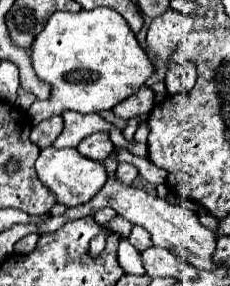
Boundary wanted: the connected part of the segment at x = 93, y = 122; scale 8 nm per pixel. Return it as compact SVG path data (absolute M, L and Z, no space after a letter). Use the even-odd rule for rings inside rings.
M65 111L63 119L65 119L65 129L53 143L57 147L77 147L81 143L81 139L85 139L87 135L103 131L109 135L109 139L115 147L129 149L131 153L141 157L148 154L147 143L128 142L123 137L123 131L119 127L115 127L113 123L105 121L101 115L95 115L95 113L83 115L77 111Z

